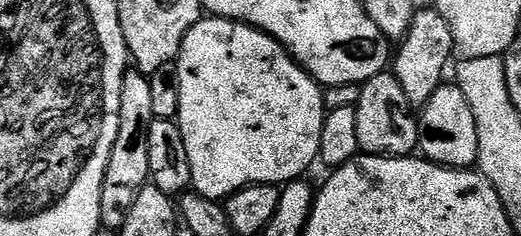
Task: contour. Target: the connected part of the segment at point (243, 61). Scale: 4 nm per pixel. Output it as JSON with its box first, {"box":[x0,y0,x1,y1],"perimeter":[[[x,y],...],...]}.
{"box":[174,18,326,202],"perimeter":[[[201,18],[188,31],[180,47],[180,54],[174,61],[178,78],[178,110],[176,123],[180,125],[182,142],[186,146],[186,158],[190,158],[191,187],[199,196],[205,196],[217,202],[223,202],[233,196],[240,188],[249,188],[252,184],[274,184],[283,186],[291,180],[301,179],[304,171],[313,163],[317,163],[322,142],[322,126],[326,109],[324,106],[324,88],[317,84],[301,64],[289,56],[288,51],[273,36],[268,36],[261,28],[253,28],[250,24],[241,24],[239,20],[222,20],[219,18]]]}

